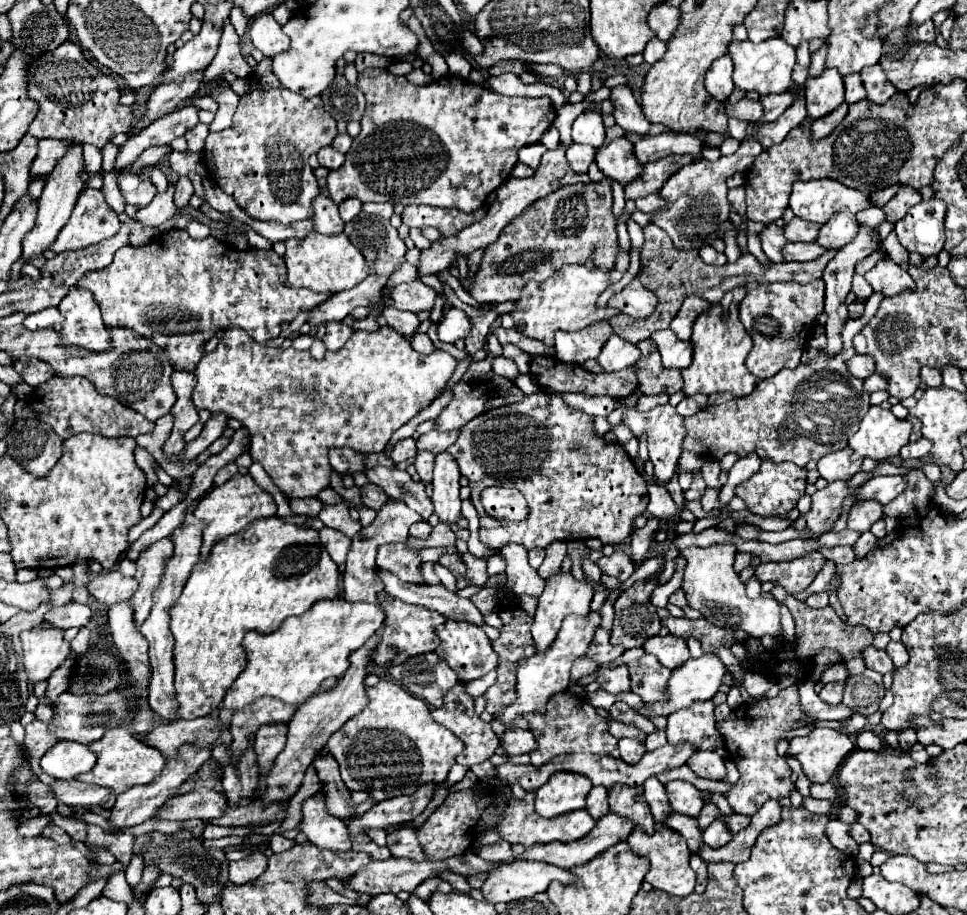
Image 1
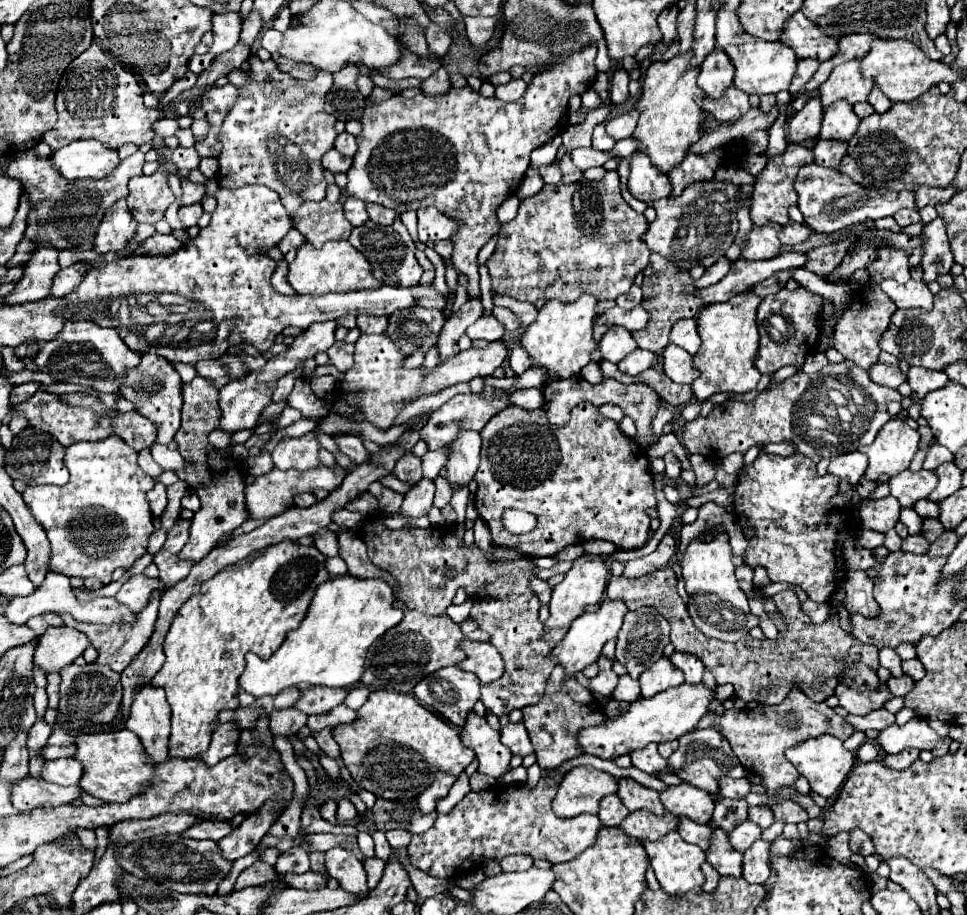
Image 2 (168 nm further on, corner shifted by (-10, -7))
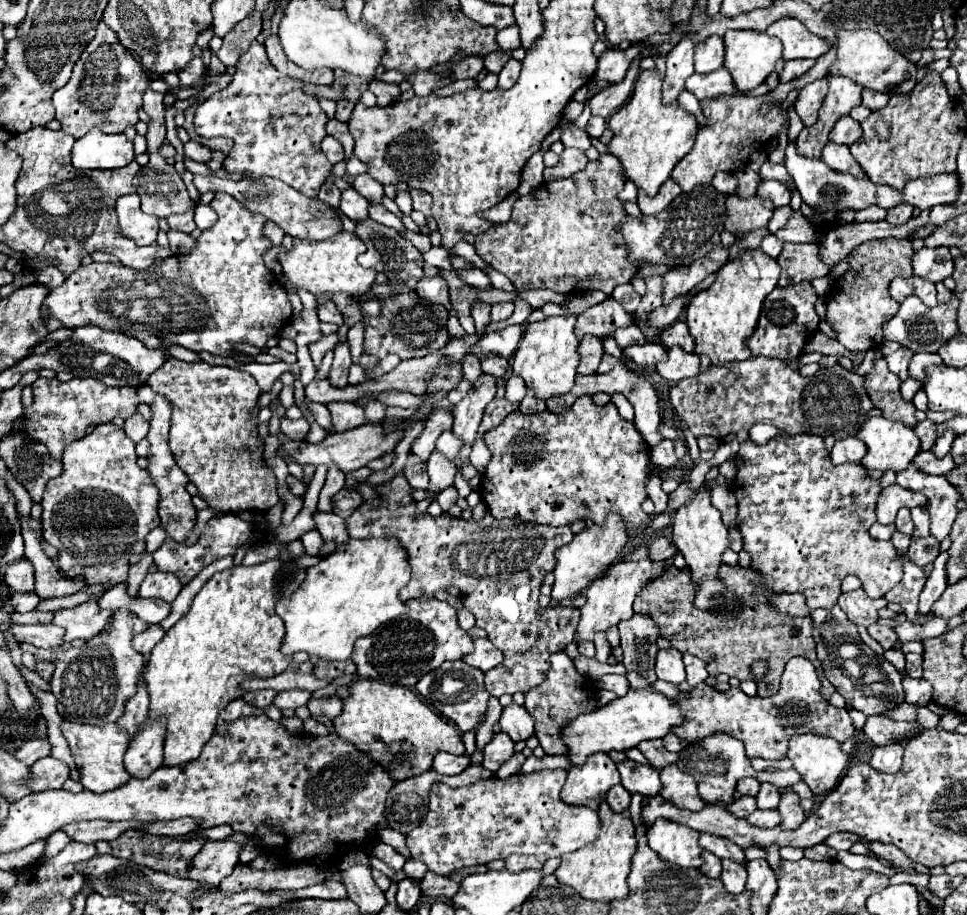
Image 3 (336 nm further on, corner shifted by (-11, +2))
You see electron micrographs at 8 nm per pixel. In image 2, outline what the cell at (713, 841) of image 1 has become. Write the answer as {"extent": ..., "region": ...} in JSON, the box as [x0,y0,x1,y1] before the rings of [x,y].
{"extent":[728,822,762,852],"region":[[[742,822],[740,826],[736,826],[732,832],[728,832],[728,840],[730,840],[730,846],[738,852],[744,852],[752,846],[752,842],[756,842],[760,838],[762,830],[754,824],[754,822]]]}

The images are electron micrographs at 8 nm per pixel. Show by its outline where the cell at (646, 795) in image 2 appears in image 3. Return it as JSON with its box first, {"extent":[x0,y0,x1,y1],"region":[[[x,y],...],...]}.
{"extent":[617,759,661,797],"region":[[[631,759],[617,763],[617,769],[621,773],[621,783],[629,793],[641,793],[643,797],[645,795],[659,795],[661,781],[659,781],[657,769],[653,769],[649,765],[641,765]]]}

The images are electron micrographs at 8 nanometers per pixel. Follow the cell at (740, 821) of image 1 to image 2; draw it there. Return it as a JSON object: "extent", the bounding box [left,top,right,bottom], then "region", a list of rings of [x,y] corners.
{"extent":[748,806,774,830],"region":[[[750,806],[750,810],[748,810],[748,820],[754,822],[754,824],[758,824],[762,830],[774,824],[772,812],[770,812],[766,806]]]}

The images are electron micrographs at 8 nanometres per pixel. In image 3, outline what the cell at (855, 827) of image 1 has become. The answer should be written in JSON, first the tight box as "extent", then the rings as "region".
{"extent":[823,833,859,851],"region":[[[835,833],[835,835],[827,837],[823,843],[825,843],[827,847],[837,849],[837,851],[847,851],[847,849],[851,849],[851,845],[857,843],[857,841],[859,841],[859,837],[853,837],[853,833]]]}

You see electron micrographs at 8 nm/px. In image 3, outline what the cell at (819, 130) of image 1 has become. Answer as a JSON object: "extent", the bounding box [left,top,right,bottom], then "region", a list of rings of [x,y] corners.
{"extent":[821,143,867,179],"region":[[[829,143],[823,149],[823,157],[821,157],[833,171],[837,173],[849,173],[857,179],[867,179],[865,171],[861,169],[861,165],[857,165],[857,161],[853,159],[853,155],[849,153],[847,145],[837,145],[837,143]]]}

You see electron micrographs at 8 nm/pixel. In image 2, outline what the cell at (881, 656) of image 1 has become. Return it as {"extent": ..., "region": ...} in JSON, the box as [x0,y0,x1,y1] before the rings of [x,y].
{"extent":[886,674,914,696],"region":[[[906,674],[900,676],[900,678],[890,676],[890,680],[888,680],[886,684],[888,684],[888,688],[890,688],[890,692],[892,692],[894,696],[904,696],[904,694],[908,694],[908,690],[914,686],[914,680],[908,678]]]}

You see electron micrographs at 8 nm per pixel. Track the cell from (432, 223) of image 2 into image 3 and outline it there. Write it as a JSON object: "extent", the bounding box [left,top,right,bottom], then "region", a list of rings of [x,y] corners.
{"extent":[411,189,431,217],"region":[[[411,189],[413,209],[421,211],[425,217],[431,217],[431,195],[423,189]]]}

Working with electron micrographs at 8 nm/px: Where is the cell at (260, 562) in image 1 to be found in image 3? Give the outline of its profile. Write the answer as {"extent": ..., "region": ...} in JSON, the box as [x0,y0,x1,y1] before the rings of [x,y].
{"extent":[145,559,305,767],"region":[[[279,559],[259,563],[253,567],[233,567],[223,573],[215,573],[203,589],[195,595],[189,613],[179,619],[165,637],[153,647],[149,661],[145,665],[145,687],[151,699],[149,717],[165,719],[165,761],[163,765],[173,767],[189,763],[199,757],[203,745],[211,739],[217,727],[219,711],[245,695],[241,683],[251,677],[273,677],[283,673],[291,657],[283,655],[279,649],[285,637],[285,625],[273,611],[277,599],[289,599],[293,589],[305,579],[305,571],[297,571],[293,563],[281,563]]]}

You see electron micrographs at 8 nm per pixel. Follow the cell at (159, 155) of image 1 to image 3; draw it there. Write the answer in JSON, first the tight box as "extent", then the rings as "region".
{"extent":[185,141,211,163],"region":[[[189,141],[185,145],[185,157],[191,157],[197,163],[209,163],[211,161],[211,149],[203,147],[203,145],[195,143],[195,141]]]}

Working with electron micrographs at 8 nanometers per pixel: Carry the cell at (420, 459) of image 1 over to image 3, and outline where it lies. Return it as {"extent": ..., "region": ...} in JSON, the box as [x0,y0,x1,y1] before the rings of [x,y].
{"extent":[437,487,457,513],"region":[[[447,487],[447,489],[443,489],[439,495],[437,495],[437,503],[441,505],[441,509],[443,509],[443,513],[447,513],[449,509],[451,509],[451,505],[455,505],[455,501],[457,501],[457,489],[455,487]]]}

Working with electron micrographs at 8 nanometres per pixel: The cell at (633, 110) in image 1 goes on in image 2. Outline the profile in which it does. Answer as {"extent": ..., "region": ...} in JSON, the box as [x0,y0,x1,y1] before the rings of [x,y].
{"extent":[610,68,630,106],"region":[[[620,68],[612,74],[612,80],[610,80],[610,100],[612,100],[612,104],[618,106],[618,104],[628,102],[628,98],[630,98],[628,82],[630,82],[630,78],[628,78],[628,72],[624,68]]]}

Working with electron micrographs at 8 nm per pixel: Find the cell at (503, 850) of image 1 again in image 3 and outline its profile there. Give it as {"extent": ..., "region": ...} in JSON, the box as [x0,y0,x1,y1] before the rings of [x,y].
{"extent":[505,855,545,873],"region":[[[511,855],[505,861],[505,869],[511,873],[519,873],[525,869],[539,869],[539,867],[543,867],[543,863],[545,861],[539,859],[537,855]]]}

